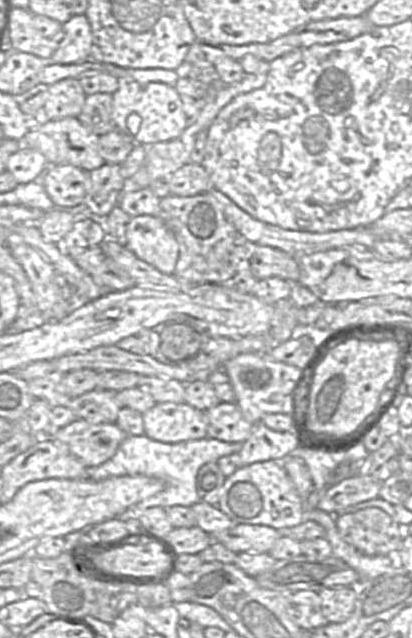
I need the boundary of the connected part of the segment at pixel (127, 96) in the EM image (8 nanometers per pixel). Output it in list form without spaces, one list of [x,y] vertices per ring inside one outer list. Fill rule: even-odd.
[[[121,80],[121,85],[112,94],[112,120],[115,128],[129,135],[137,145],[149,146],[178,138],[190,123],[183,110],[183,102],[175,87],[162,82],[139,83],[134,80]],[[136,113],[141,118],[139,131],[134,134],[127,127],[127,118]]]

